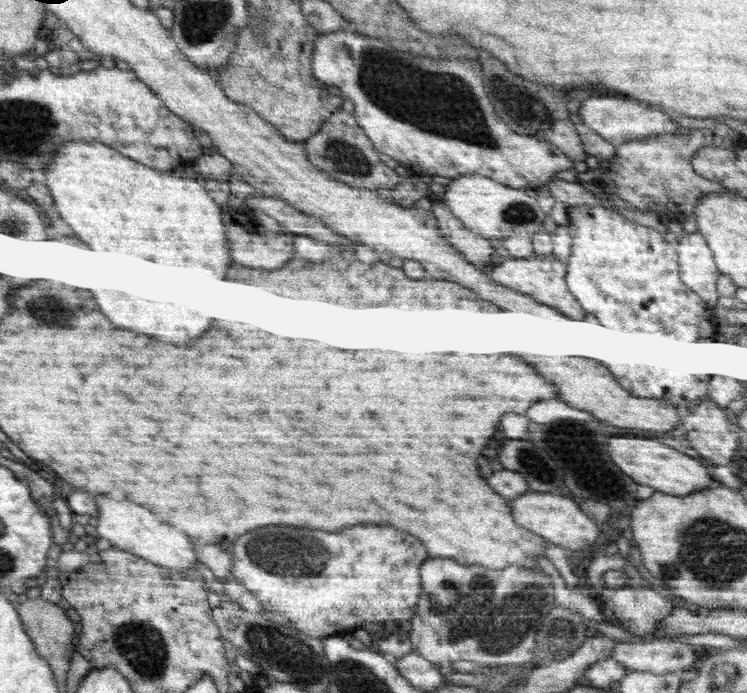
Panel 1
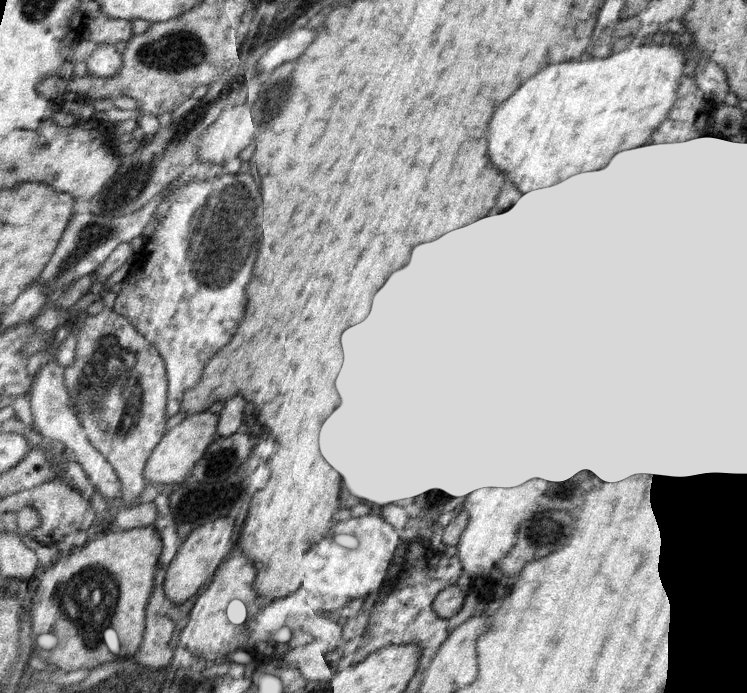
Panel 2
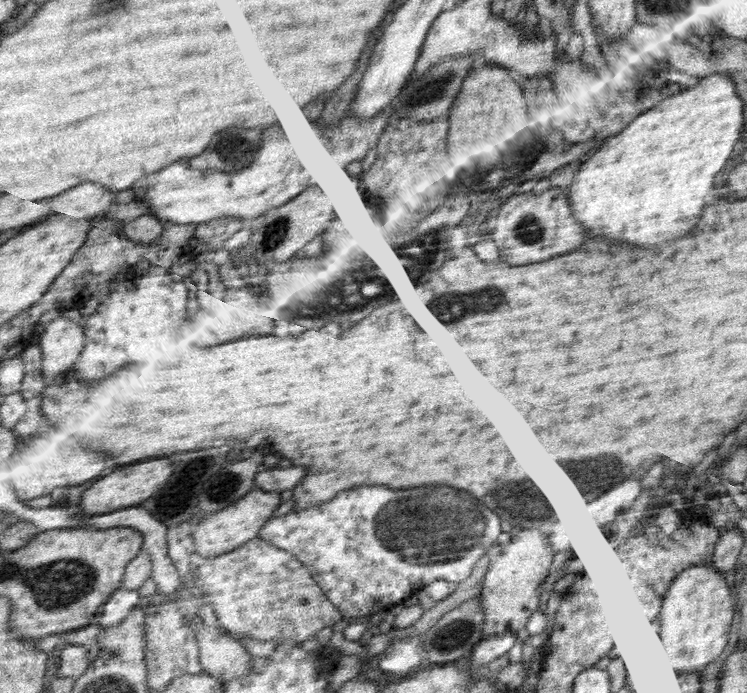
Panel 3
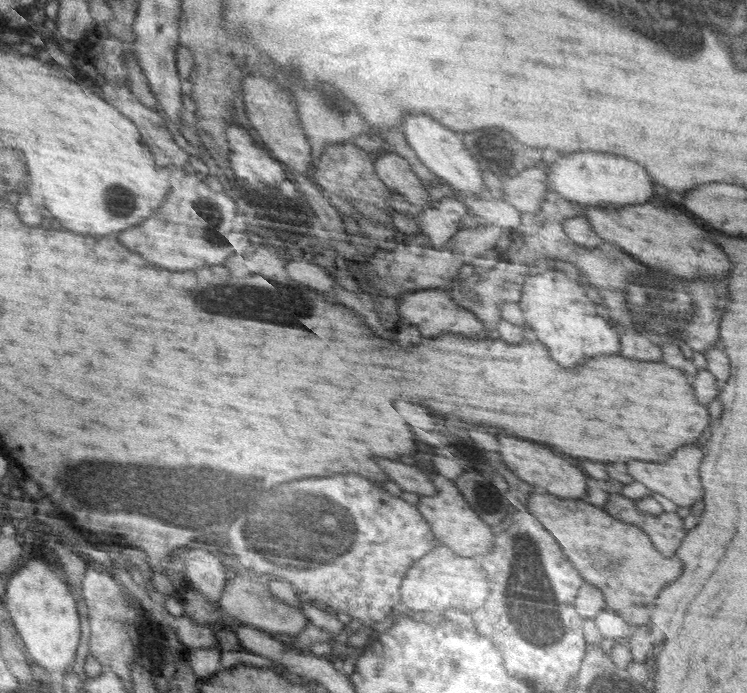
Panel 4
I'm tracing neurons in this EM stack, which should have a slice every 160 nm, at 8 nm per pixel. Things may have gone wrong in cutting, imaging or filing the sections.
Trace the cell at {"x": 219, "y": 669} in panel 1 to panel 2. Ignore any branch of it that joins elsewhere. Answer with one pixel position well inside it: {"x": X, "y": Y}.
{"x": 160, "y": 69}

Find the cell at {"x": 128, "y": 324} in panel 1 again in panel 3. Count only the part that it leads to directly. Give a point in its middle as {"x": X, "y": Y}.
{"x": 650, "y": 181}

